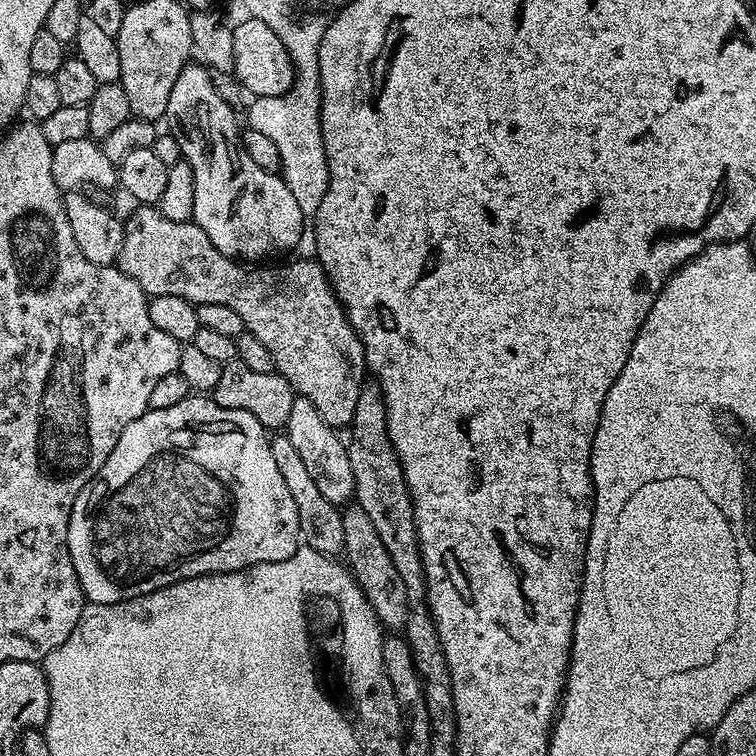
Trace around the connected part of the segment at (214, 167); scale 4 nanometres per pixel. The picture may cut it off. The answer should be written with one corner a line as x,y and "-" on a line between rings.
185,64
170,90
164,120
168,122
167,131
178,142
182,159
194,170
192,220
231,260
260,262
271,257
271,252
298,247
306,218
284,177
262,170
247,154
241,144
242,124
236,121
212,79
205,65

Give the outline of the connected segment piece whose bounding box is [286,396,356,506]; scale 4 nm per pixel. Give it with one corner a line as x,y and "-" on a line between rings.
297,396
294,406
290,406
286,434
295,452
302,457
302,463
305,464
310,478
314,478
314,483
318,485
318,491
325,496
326,502
337,506
347,505
355,497
356,487
354,486
354,470
350,470
348,446
342,439
341,433
331,428
326,422
322,422
318,410
314,410
309,400

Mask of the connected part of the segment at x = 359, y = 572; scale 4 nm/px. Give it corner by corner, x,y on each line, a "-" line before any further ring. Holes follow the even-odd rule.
348,506
342,512
342,538
344,539
343,559
346,567
352,573
359,595
374,610
376,619
388,630
403,629
408,617
408,599
406,586
402,582
398,570
386,545
378,535
378,529
366,518
366,510
359,506
-
348,559
348,560
347,560

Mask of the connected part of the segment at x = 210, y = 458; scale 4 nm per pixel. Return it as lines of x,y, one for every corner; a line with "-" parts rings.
190,394
175,406
166,406
166,410
149,408
134,422
130,422
130,426
122,430
122,438
118,438
118,446
110,450
110,458
106,458
100,473
94,479
88,480
78,494
72,507
68,527
70,558
78,574
80,589
84,591
84,599
90,604
113,604
138,598
142,594
150,594
154,590
195,576
233,572
266,562
282,562
290,558
290,554
294,554
301,544
298,506
294,506
294,497
290,495
290,489
286,487
286,481
274,462
269,429
264,428
262,422
254,418
254,414
246,414
246,410
223,408
204,394

